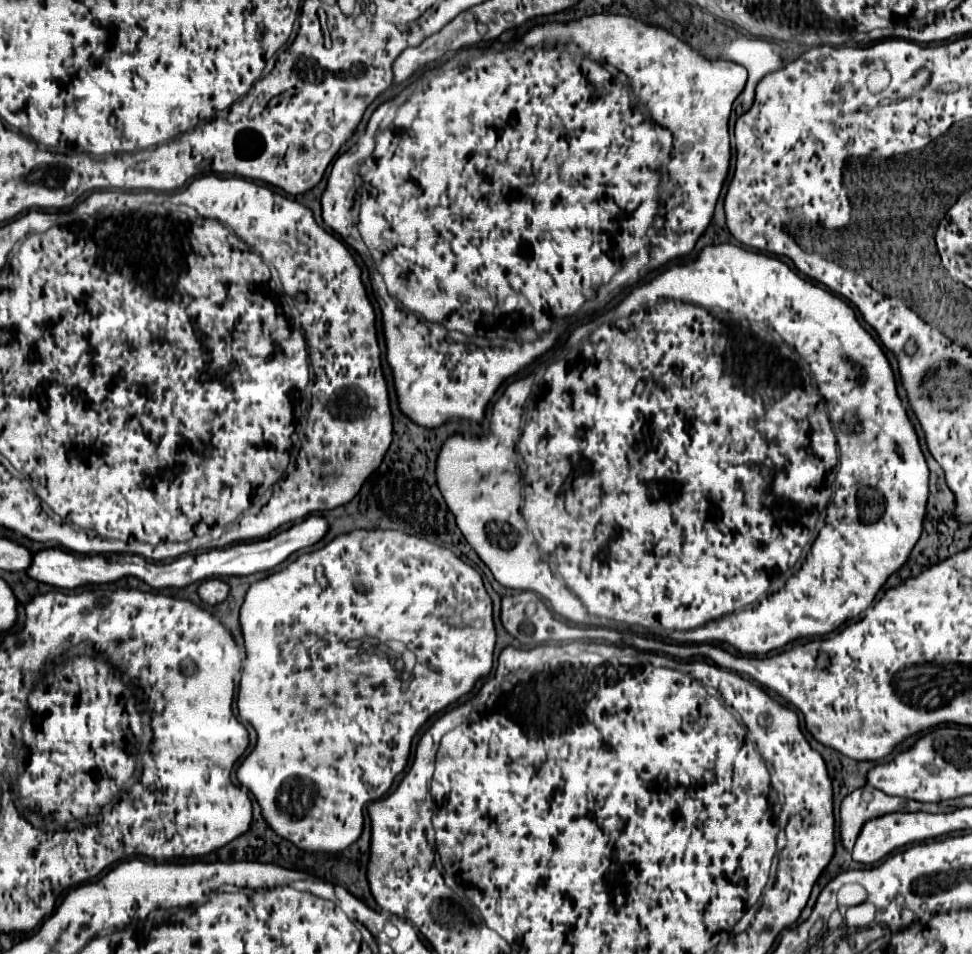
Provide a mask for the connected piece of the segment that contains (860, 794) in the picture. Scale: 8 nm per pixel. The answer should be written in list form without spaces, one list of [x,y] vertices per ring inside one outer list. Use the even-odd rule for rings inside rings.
[[[864,785],[854,789],[840,803],[840,841],[846,851],[852,851],[854,841],[862,829],[862,825],[878,815],[894,813],[894,811],[926,811],[930,813],[930,803],[906,801],[904,797],[890,797],[872,785]]]

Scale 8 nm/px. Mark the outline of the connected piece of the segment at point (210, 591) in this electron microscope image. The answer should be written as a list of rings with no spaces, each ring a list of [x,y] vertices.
[[[206,579],[198,587],[198,597],[208,605],[216,605],[216,603],[224,601],[226,595],[228,595],[228,585],[220,579]]]

